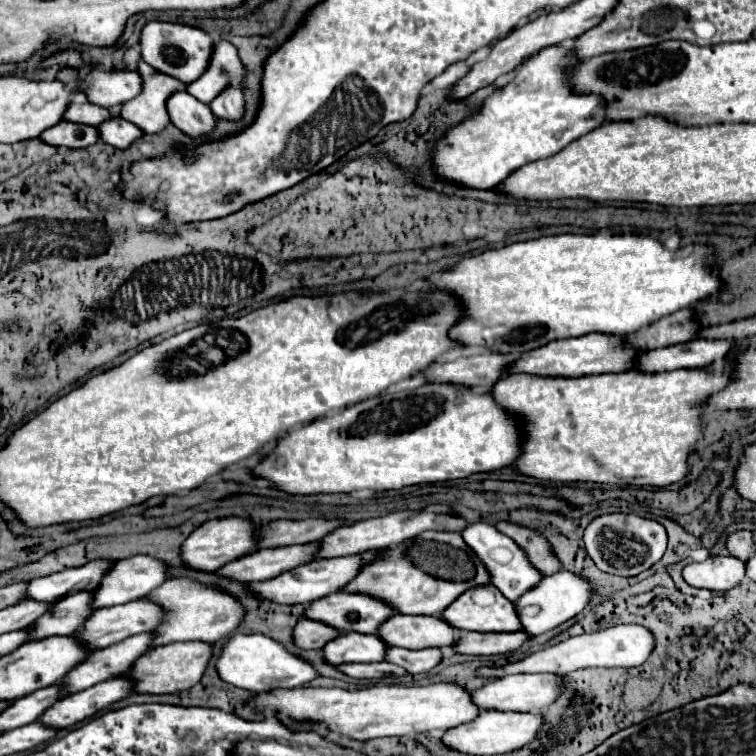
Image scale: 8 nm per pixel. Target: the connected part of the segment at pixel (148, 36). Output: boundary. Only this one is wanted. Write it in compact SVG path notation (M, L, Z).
M148 22L140 36L142 44L142 58L154 66L156 70L180 78L180 82L194 82L208 70L212 52L214 52L214 40L202 32L200 28L184 26L184 24L168 24L168 22Z

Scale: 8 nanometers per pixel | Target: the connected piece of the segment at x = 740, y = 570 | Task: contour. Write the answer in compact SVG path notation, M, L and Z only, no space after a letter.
M710 556L706 562L688 564L684 580L694 588L724 592L736 588L746 576L746 564L734 556Z

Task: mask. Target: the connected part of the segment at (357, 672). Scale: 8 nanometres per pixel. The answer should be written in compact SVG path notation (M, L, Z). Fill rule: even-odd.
M378 662L378 664L340 664L338 666L344 674L352 678L382 678L382 676L406 676L408 672L392 662Z

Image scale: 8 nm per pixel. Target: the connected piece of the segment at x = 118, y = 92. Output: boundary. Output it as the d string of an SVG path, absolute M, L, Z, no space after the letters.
M92 68L84 78L84 88L90 102L104 108L118 108L142 92L142 76L138 72L104 72Z

